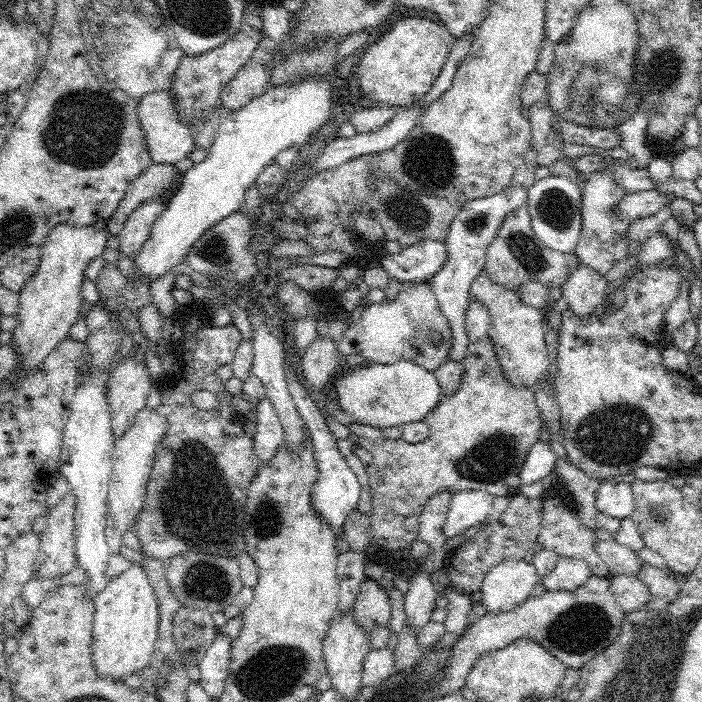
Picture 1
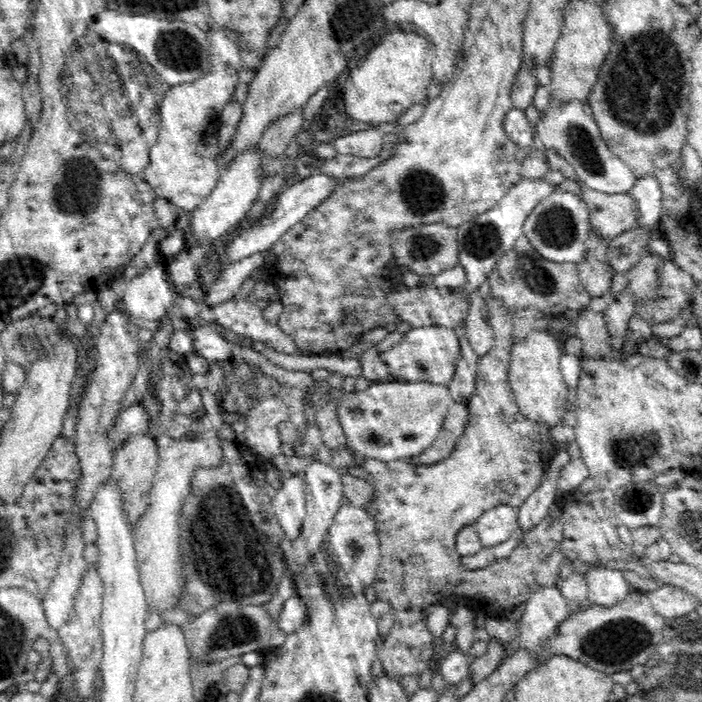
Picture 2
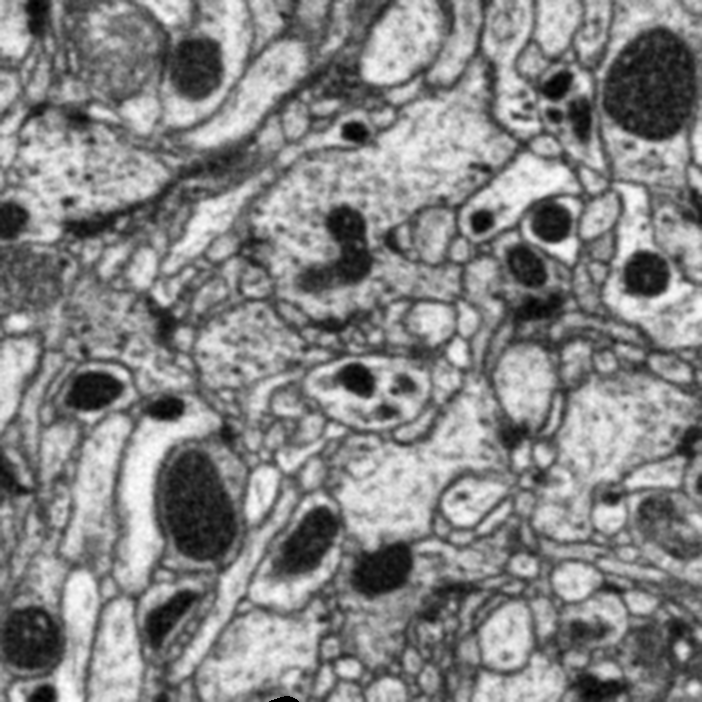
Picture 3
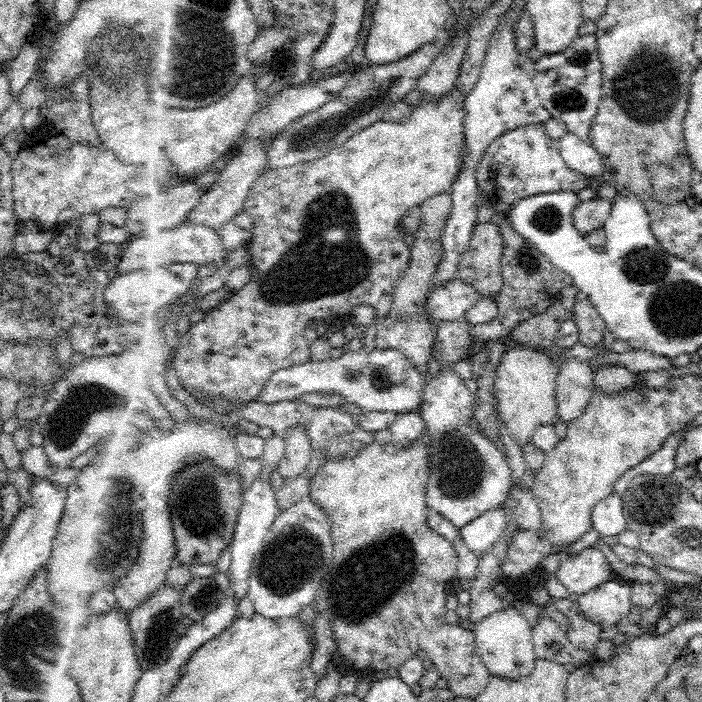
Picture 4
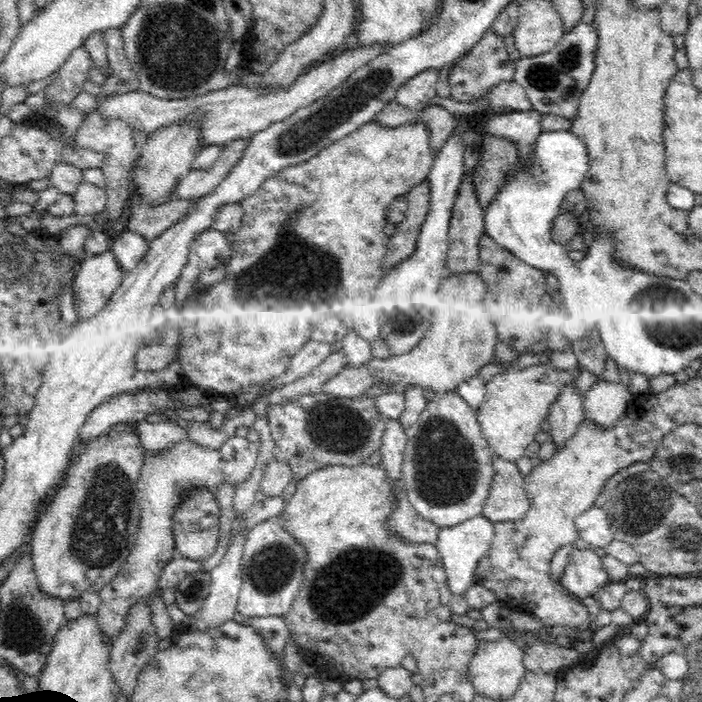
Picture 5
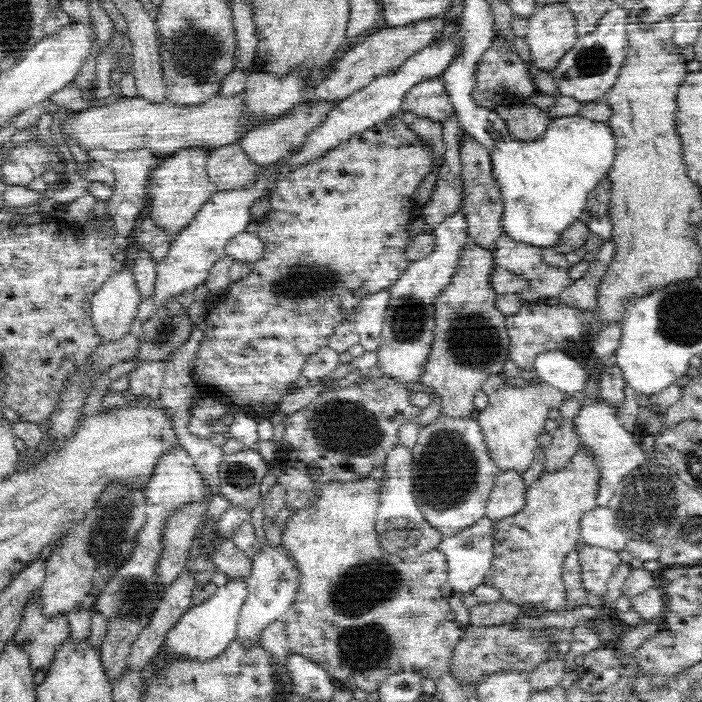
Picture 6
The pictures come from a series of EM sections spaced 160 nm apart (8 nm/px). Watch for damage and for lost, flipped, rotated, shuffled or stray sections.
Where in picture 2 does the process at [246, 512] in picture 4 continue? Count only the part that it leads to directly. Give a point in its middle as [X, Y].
[289, 507]

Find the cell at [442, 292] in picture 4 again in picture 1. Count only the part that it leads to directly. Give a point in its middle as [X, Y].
[413, 328]

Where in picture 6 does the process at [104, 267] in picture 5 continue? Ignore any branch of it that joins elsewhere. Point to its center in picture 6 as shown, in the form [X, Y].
[115, 307]

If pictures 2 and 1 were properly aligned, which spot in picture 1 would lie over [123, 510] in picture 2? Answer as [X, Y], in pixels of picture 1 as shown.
[98, 459]

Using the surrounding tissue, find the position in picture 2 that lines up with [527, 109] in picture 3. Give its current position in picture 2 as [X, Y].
[519, 123]

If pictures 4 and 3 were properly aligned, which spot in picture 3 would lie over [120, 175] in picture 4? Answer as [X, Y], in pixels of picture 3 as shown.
[121, 166]

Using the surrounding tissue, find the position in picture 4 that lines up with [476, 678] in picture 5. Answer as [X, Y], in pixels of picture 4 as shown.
[490, 678]

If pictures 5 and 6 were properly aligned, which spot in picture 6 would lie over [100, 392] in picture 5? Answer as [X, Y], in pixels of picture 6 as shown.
[107, 395]

